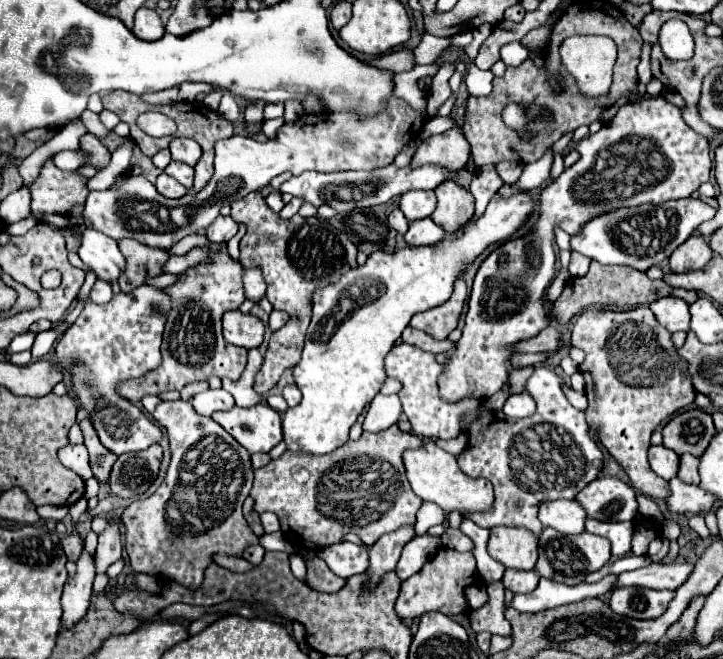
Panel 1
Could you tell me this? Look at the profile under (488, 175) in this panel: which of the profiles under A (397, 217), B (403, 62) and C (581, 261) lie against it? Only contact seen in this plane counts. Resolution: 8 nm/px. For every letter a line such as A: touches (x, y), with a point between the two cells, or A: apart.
A: apart
B: apart
C: apart

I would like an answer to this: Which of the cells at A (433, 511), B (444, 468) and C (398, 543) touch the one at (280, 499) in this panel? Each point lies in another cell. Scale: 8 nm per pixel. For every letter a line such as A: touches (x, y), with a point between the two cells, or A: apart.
A: touches (417, 512)
B: touches (405, 470)
C: touches (392, 531)

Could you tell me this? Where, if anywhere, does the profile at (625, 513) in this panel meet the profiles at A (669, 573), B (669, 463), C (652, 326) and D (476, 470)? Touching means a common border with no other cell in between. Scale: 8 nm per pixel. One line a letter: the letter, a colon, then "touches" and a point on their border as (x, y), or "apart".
A: apart
B: apart
C: touches (632, 486)
D: touches (587, 485)

